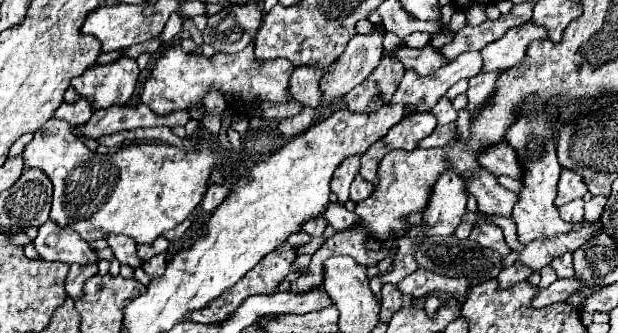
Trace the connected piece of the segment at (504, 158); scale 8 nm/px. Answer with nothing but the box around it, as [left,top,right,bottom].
[478,142,524,180]

